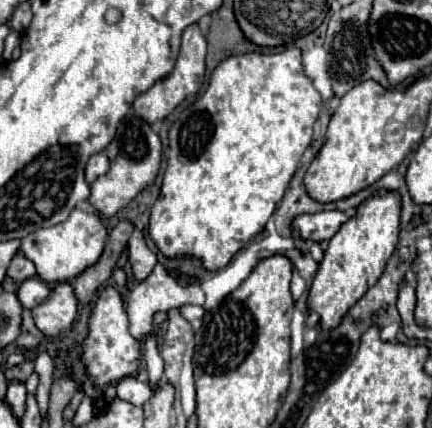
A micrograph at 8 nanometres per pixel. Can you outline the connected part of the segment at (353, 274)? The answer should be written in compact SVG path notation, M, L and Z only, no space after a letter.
M395 192L383 196L367 198L357 210L355 216L345 222L339 232L329 240L325 258L319 264L317 276L311 284L307 306L319 314L319 326L323 330L333 330L339 326L347 310L379 280L383 268L397 246L399 236L399 210L401 198Z

